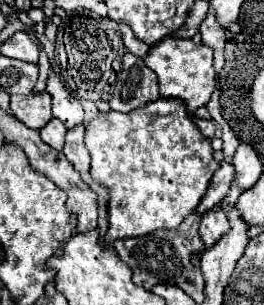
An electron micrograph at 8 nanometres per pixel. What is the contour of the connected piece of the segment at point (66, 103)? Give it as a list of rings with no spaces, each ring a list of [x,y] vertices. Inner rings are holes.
[[[51,68],[49,72],[49,80],[47,80],[47,92],[53,98],[53,116],[59,118],[67,128],[73,128],[75,124],[83,122],[83,108],[81,104],[69,96],[69,92],[65,90],[61,76],[55,68]]]

